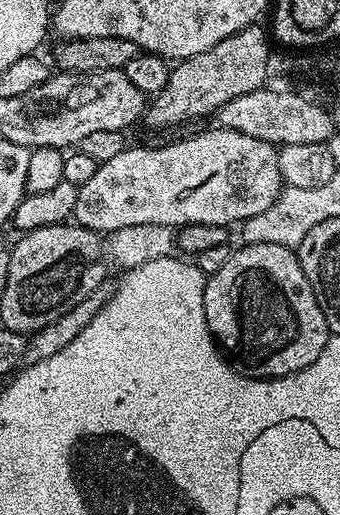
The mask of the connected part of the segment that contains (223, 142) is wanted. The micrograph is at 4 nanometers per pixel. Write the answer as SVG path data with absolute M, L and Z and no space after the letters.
M214 128L172 145L159 145L156 149L126 147L113 159L99 164L91 178L79 186L74 220L87 229L110 235L114 229L133 227L133 223L161 223L172 227L213 223L231 227L234 221L242 223L253 215L261 215L285 188L278 148L261 139L253 139L253 135L241 135L241 131Z

